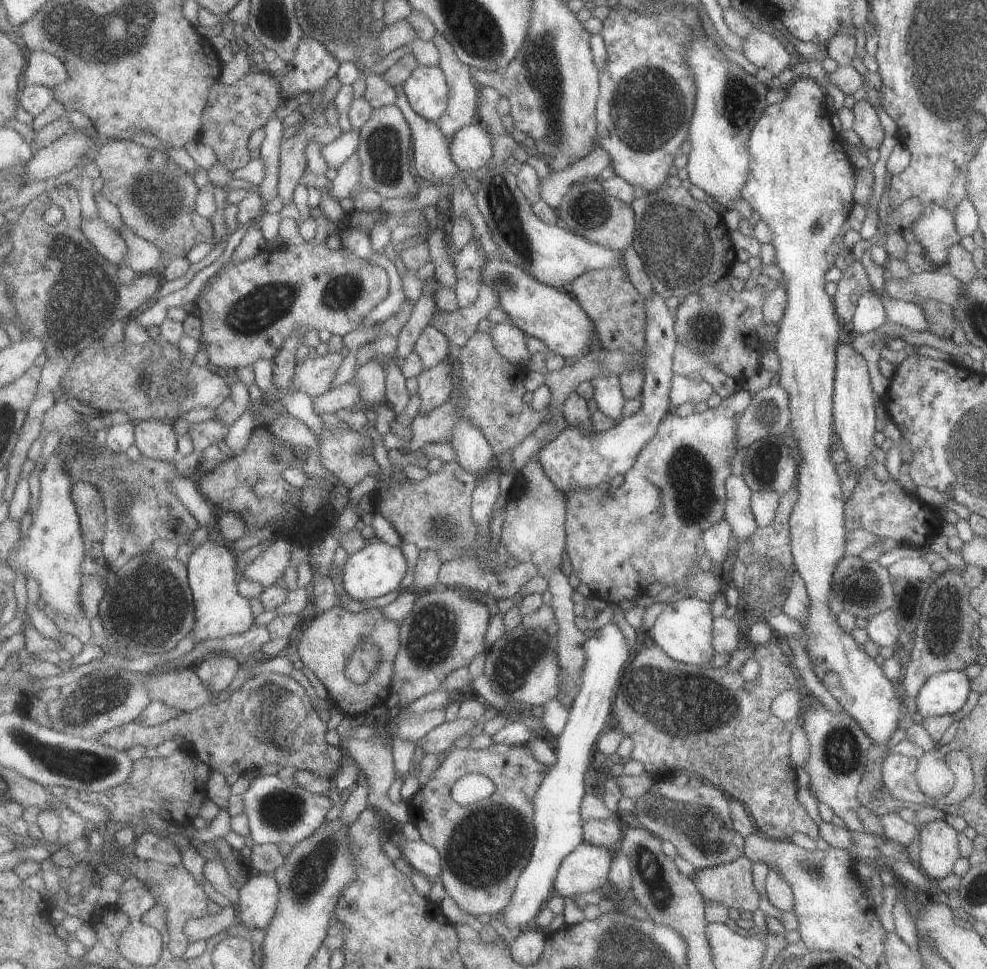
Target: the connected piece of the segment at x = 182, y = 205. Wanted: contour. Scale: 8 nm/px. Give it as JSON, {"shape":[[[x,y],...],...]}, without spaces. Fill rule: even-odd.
{"shape":[[[123,135],[109,140],[94,155],[93,162],[105,179],[101,192],[119,207],[125,225],[161,249],[161,269],[175,258],[187,257],[198,244],[213,242],[212,220],[201,216],[196,209],[202,186],[165,151],[142,146]]]}

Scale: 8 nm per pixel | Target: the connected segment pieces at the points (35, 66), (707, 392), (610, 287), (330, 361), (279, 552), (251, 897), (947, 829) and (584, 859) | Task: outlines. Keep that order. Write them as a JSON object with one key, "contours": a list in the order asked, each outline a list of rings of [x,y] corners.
{"contours":[[[[32,51],[28,64],[25,65],[27,85],[47,85],[52,89],[70,78],[65,63],[47,51]]],[[[673,375],[670,398],[674,408],[685,403],[707,402],[715,393],[716,390],[710,382],[693,382],[688,376]]],[[[621,265],[591,269],[583,273],[572,282],[570,294],[575,296],[585,312],[595,322],[596,332],[603,348],[628,353],[641,353],[645,350],[645,297],[637,290],[628,272]]],[[[346,352],[329,353],[317,358],[305,358],[305,361],[300,366],[297,366],[293,384],[297,391],[306,393],[312,400],[327,391],[332,389],[332,382],[334,381],[336,372],[344,363]]],[[[278,535],[277,540],[244,570],[241,577],[261,583],[265,589],[275,585],[279,578],[284,578],[292,562],[293,550],[293,541]]],[[[259,873],[240,888],[238,921],[252,929],[267,929],[280,904],[280,883],[271,874]]],[[[935,819],[918,828],[919,860],[916,865],[931,880],[947,876],[960,857],[957,833],[944,820]]],[[[583,841],[563,859],[554,878],[553,895],[574,898],[607,887],[614,853],[616,849]]]]}

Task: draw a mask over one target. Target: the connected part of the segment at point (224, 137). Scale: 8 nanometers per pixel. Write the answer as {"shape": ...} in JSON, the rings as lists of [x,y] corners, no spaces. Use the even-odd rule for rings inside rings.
{"shape":[[[265,71],[249,72],[241,80],[219,82],[209,93],[198,140],[213,148],[218,156],[218,162],[232,171],[252,161],[251,151],[247,150],[247,138],[257,128],[264,127],[287,99],[277,77],[278,74]]]}

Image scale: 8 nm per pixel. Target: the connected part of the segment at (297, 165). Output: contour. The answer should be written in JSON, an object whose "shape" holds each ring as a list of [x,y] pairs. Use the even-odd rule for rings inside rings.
{"shape":[[[307,123],[301,129],[297,129],[294,135],[282,140],[280,146],[280,181],[278,194],[284,205],[293,202],[293,192],[299,184],[299,178],[308,171],[305,166],[305,151],[312,142],[320,142],[328,145],[337,140],[344,132],[338,125],[328,123],[325,126],[314,126]]]}

